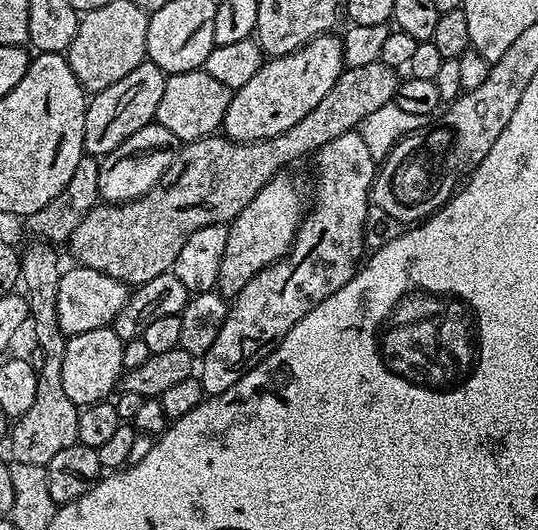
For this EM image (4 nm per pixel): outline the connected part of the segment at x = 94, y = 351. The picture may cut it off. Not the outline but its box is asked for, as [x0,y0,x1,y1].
[61,325,125,409]

